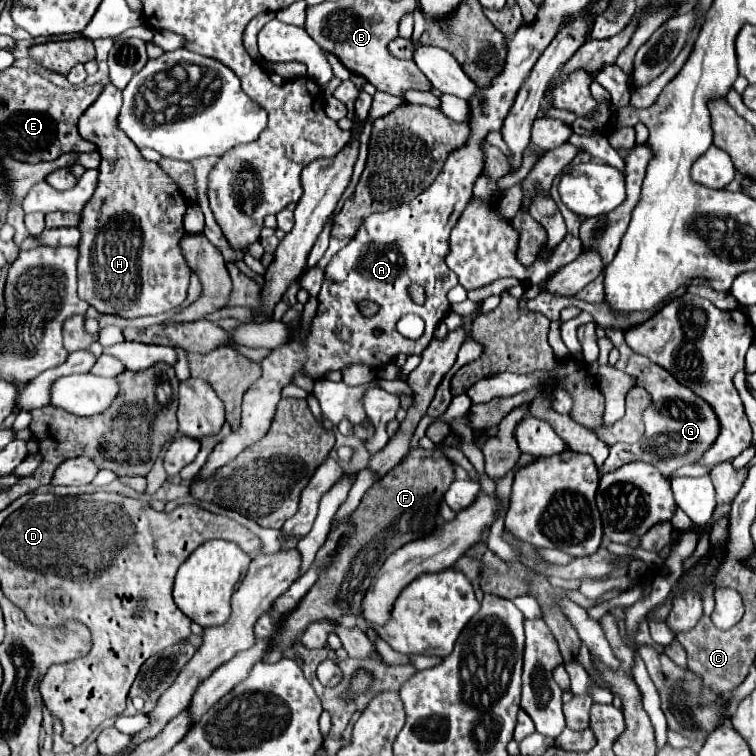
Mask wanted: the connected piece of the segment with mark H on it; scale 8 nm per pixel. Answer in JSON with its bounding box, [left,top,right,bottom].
[79,84,189,318]

